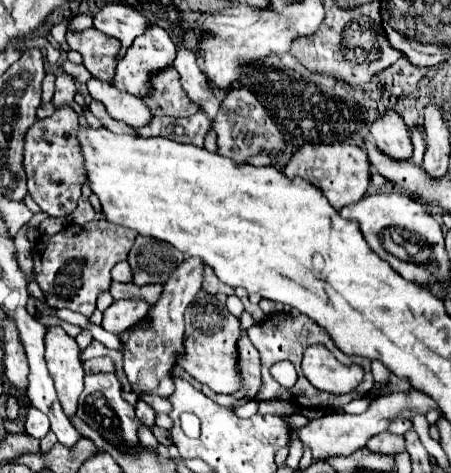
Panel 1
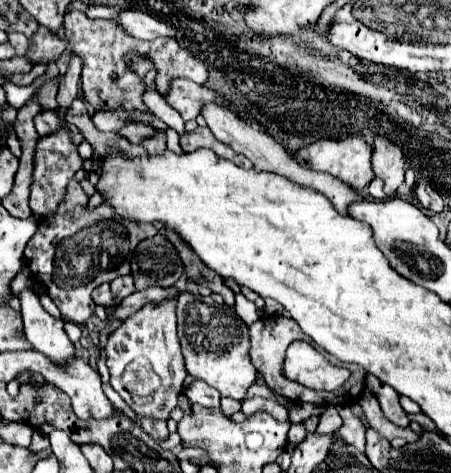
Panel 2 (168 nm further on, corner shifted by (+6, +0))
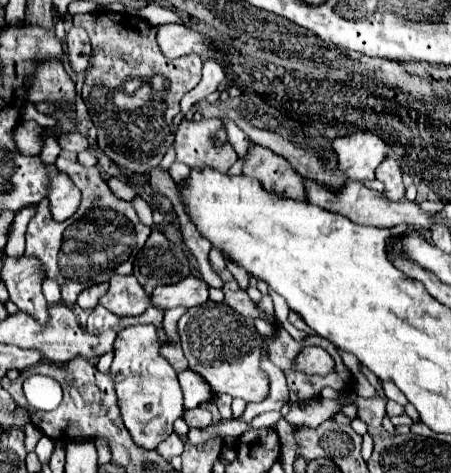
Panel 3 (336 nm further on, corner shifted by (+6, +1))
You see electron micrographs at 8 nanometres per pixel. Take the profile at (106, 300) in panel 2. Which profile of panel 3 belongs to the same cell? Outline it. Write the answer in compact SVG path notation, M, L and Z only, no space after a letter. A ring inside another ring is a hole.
M99 283L99 285L93 285L93 287L85 289L85 291L79 295L77 305L79 305L81 309L93 309L93 307L97 305L99 297L103 297L107 289L109 289L109 283Z

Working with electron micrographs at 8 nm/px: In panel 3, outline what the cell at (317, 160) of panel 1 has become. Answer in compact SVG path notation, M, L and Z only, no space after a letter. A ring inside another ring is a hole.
M355 131L337 137L333 149L339 159L339 169L353 181L375 179L375 169L391 153L391 145L373 131Z

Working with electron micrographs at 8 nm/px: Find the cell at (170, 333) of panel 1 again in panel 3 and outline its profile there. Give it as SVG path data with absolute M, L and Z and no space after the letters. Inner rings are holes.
M133 325L119 333L115 341L115 359L111 379L115 381L123 423L137 447L155 449L173 433L173 423L183 415L183 393L177 373L167 359L159 355L157 329L153 325Z

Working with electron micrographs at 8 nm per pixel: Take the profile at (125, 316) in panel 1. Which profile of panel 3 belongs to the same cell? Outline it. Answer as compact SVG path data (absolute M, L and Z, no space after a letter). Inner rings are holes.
M189 275L187 279L175 283L175 285L167 285L167 287L157 287L151 295L153 305L163 307L163 309L171 309L171 307L195 307L201 303L209 301L209 285L199 279Z

